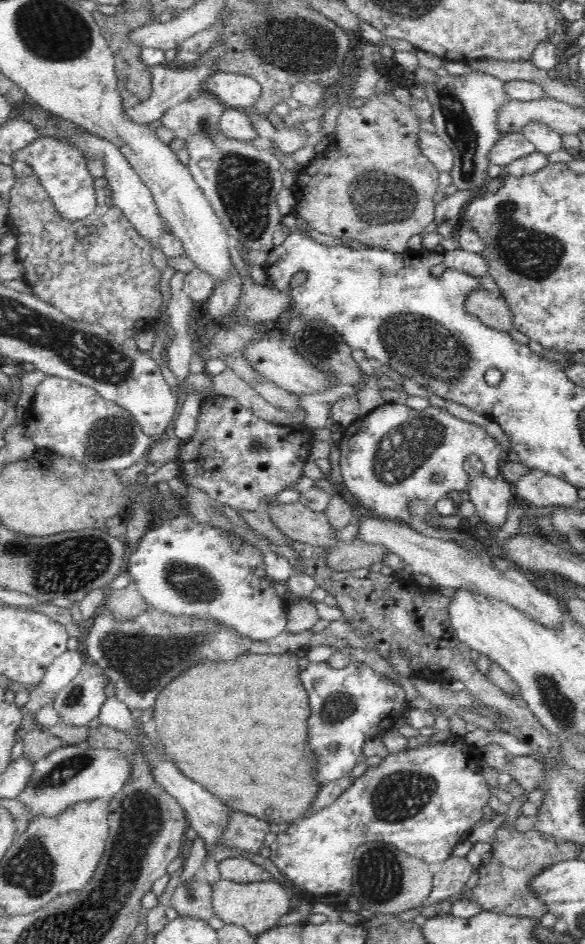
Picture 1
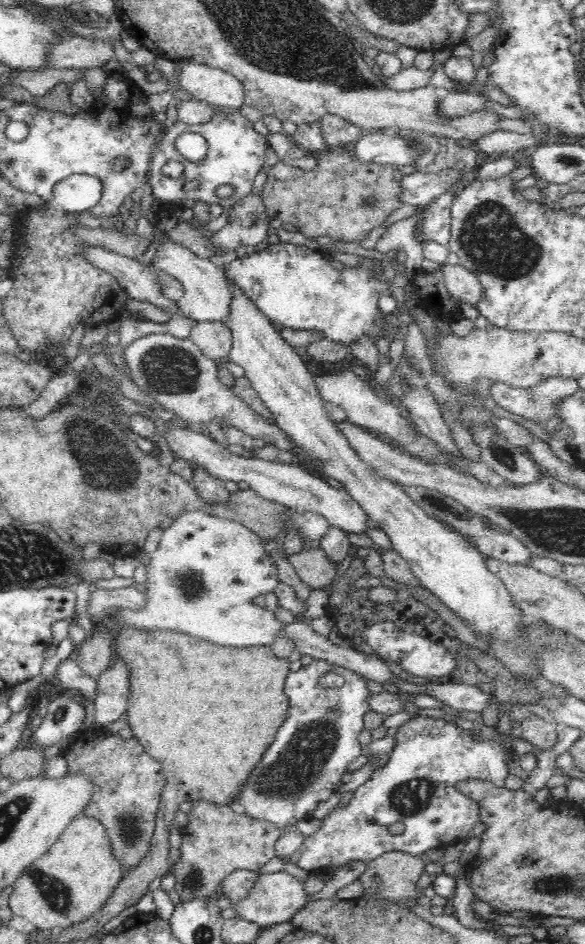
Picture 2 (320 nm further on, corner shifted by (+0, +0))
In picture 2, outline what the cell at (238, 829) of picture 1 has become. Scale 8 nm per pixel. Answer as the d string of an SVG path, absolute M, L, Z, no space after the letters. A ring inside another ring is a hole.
M199 801L194 806L194 812L187 815L188 824L181 827L183 842L181 844L181 856L174 862L171 875L175 880L175 889L178 892L180 902L190 902L194 899L205 900L206 902L216 901L220 896L220 889L223 880L235 870L250 869L260 870L276 856L275 844L282 829L270 821L261 821L250 815L236 814L229 805Z

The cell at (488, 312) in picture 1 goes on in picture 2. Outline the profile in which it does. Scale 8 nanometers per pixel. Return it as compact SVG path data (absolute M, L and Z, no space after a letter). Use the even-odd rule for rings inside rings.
M444 263L444 281L453 299L474 307L485 300L484 285L478 275L470 272L465 266Z

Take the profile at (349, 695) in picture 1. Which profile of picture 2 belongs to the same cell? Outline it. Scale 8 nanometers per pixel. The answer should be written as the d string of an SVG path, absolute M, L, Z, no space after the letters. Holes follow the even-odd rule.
M318 659L297 672L290 671L284 693L289 698L289 720L278 728L264 764L252 772L242 796L234 803L243 806L244 814L276 823L282 832L288 832L296 828L298 821L313 818L318 804L328 800L342 785L348 764L364 753L358 736L364 730L364 716L373 711L373 693L363 677ZM326 672L340 674L345 679L344 686L318 687L318 678Z

